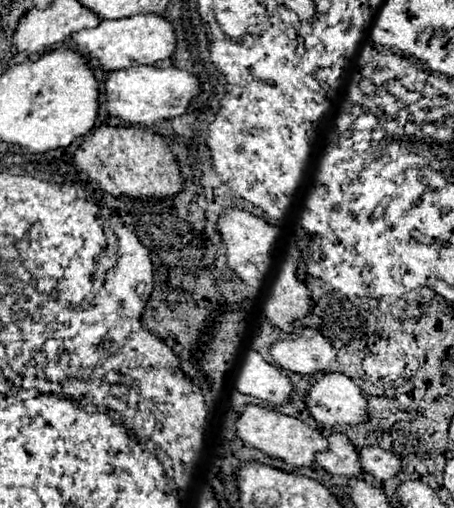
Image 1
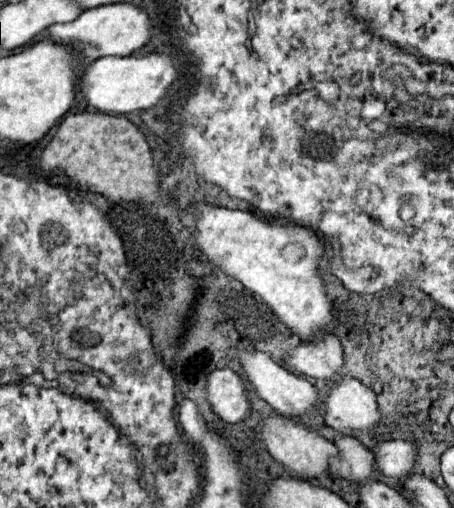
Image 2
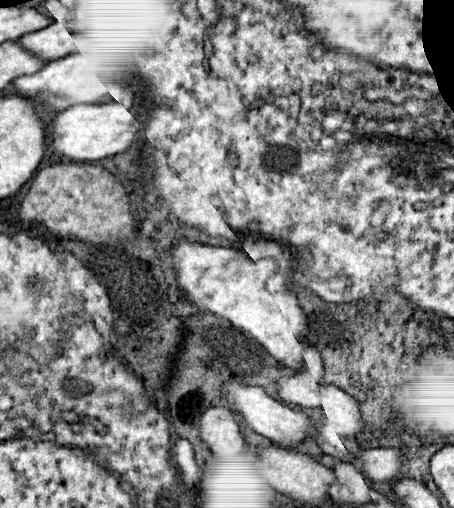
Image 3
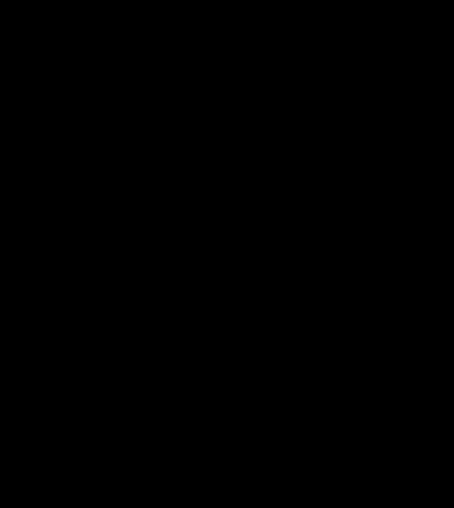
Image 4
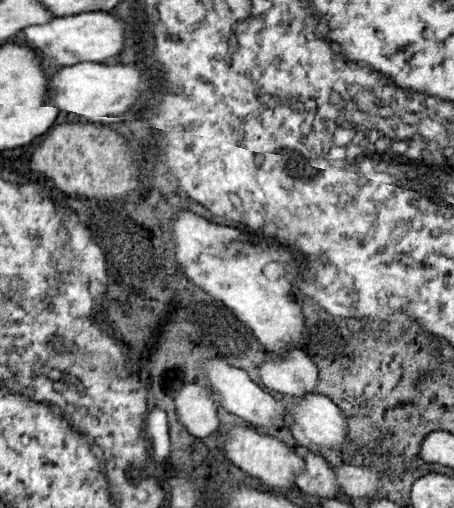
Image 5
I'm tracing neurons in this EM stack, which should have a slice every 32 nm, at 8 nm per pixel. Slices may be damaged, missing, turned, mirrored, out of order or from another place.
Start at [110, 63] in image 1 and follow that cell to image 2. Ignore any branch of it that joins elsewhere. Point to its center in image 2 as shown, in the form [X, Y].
[111, 30]

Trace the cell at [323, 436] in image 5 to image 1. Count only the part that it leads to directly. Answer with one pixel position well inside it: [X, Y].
[336, 399]

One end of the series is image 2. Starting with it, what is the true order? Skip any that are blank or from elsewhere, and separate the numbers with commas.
2, 3, 5, 1

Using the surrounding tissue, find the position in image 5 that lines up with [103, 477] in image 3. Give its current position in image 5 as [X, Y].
[77, 438]

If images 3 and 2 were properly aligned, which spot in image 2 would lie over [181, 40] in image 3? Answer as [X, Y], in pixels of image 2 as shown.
[226, 19]

